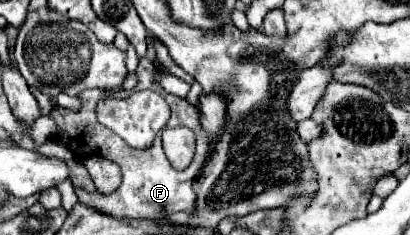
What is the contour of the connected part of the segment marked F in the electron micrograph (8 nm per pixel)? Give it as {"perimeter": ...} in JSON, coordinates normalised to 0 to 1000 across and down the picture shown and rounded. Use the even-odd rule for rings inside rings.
{"perimeter":[[[346,247],[337,289],[332,289],[332,332],[337,332],[337,357],[332,357],[332,383],[380,383],[390,391],[415,460],[420,460],[420,494],[410,511],[410,545],[434,545],[434,536],[463,536],[463,553],[478,570],[478,655],[473,655],[473,689],[454,715],[454,723],[424,723],[420,698],[410,689],[410,672],[400,664],[400,638],[395,621],[395,562],[380,574],[376,596],[376,621],[361,630],[361,638],[327,638],[317,630],[298,587],[288,587],[278,562],[268,562],[263,545],[244,536],[234,519],[234,485],[229,485],[229,460],[234,460],[234,434],[249,426],[249,383],[229,374],[229,383],[210,383],[200,391],[190,417],[200,426],[200,451],[195,468],[166,468],[166,460],[151,460],[151,451],[137,451],[122,494],[137,511],[137,596],[151,604],[156,621],[166,621],[190,672],[215,672],[220,655],[249,655],[249,672],[268,672],[268,689],[288,698],[293,723],[298,723],[298,791],[288,791],[288,809],[278,826],[239,826],[239,809],[229,817],[215,817],[205,800],[185,800],[185,834],[195,843],[200,868],[220,877],[220,885],[234,885],[254,911],[273,911],[283,928],[395,928],[395,919],[410,919],[420,902],[463,902],[473,885],[473,851],[478,851],[478,826],[468,809],[468,783],[473,766],[483,757],[488,723],[493,723],[493,698],[502,689],[502,647],[507,647],[507,613],[502,613],[502,570],[488,553],[488,519],[483,519],[483,477],[478,460],[449,426],[449,417],[434,417],[424,400],[405,400],[380,349],[376,349],[376,264],[366,264],[361,247]],[[215,511],[229,511],[229,553],[220,553],[215,536]]]}

